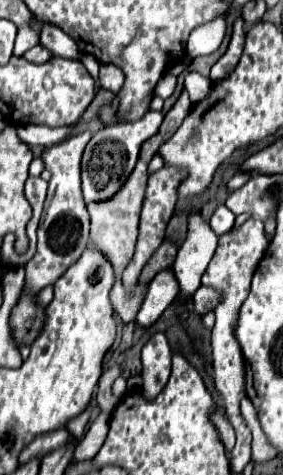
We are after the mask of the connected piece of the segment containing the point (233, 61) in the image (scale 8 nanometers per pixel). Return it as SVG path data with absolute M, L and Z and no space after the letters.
M237 16L233 22L233 32L231 32L231 42L227 46L227 52L211 68L213 82L217 82L219 78L225 78L237 66L243 52L243 38L245 38L245 24L243 24L243 18Z

